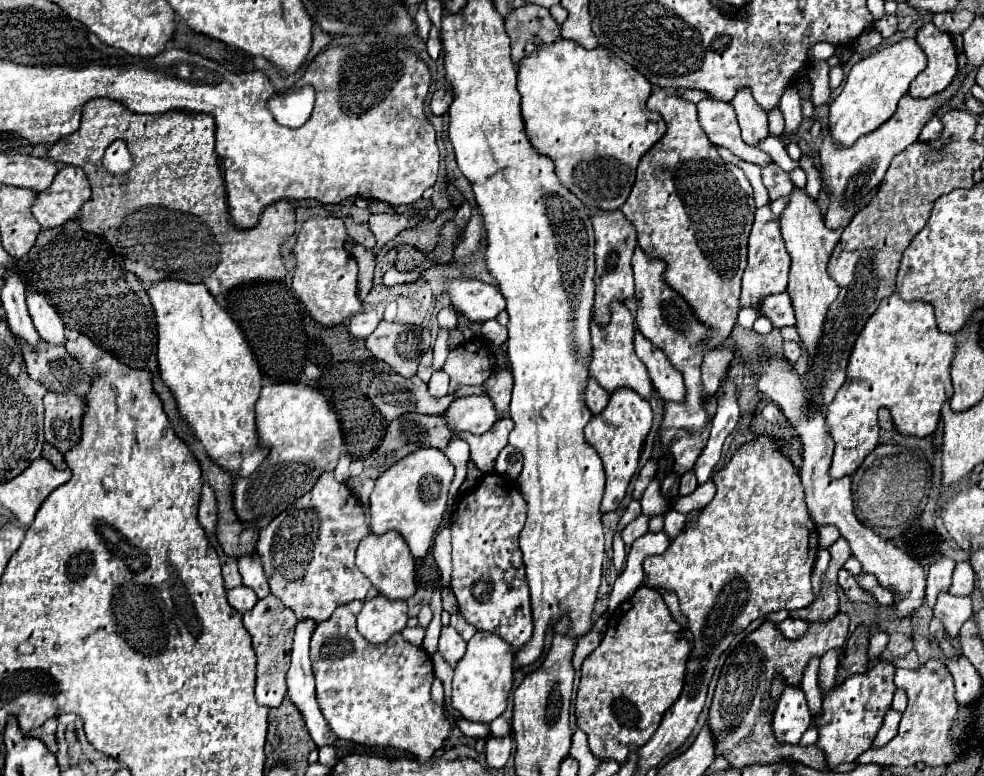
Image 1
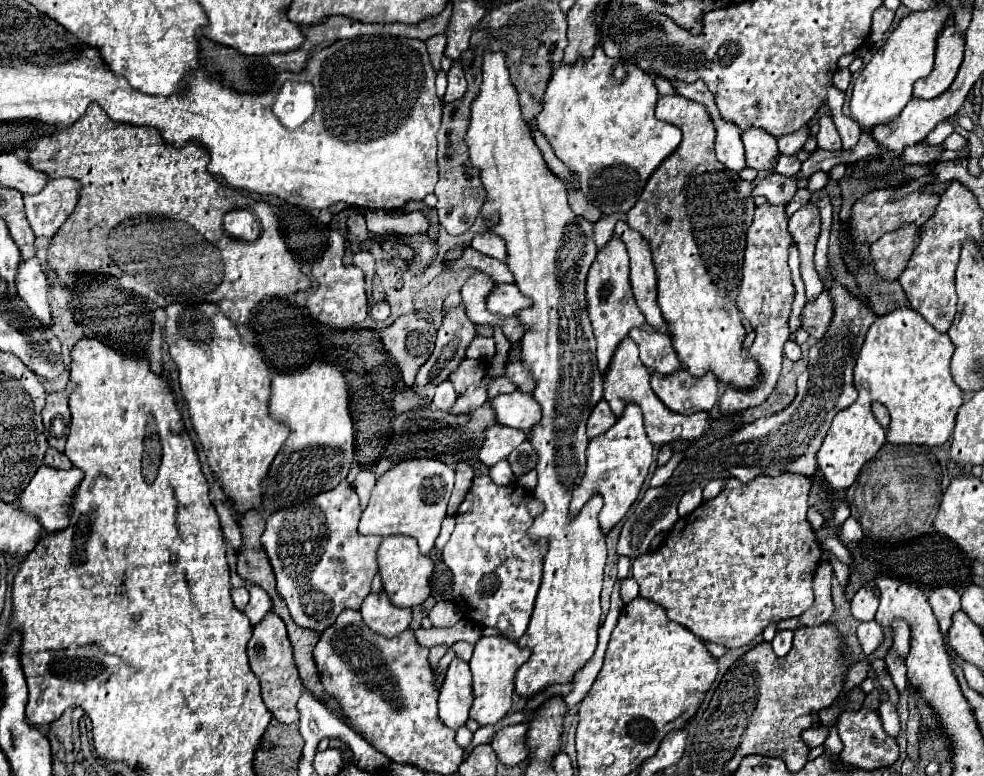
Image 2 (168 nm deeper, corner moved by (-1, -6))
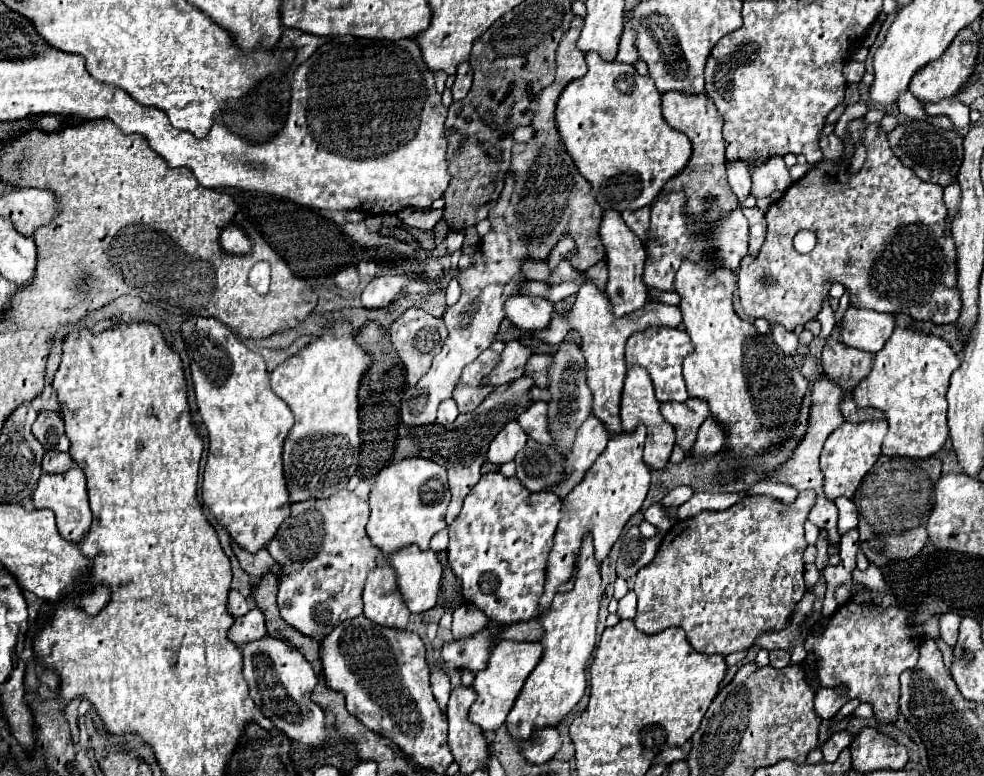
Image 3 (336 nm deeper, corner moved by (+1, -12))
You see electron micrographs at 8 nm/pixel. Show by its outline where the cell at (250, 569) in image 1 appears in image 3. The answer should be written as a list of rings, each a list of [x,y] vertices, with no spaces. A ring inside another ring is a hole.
[[[254,607],[250,613],[246,613],[240,619],[234,619],[228,639],[236,645],[246,645],[252,641],[258,641],[266,635],[266,625],[264,625],[264,615],[258,607]]]

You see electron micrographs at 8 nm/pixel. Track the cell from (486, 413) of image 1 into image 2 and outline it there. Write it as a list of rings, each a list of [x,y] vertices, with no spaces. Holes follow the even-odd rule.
[[[518,391],[508,395],[498,395],[488,401],[494,409],[494,421],[498,425],[530,431],[536,421],[540,421],[540,405],[532,399],[532,395],[520,395]]]

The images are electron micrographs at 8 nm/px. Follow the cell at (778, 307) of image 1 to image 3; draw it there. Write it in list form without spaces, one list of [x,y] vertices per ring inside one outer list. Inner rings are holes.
[[[850,307],[846,309],[838,325],[842,329],[840,333],[842,341],[846,345],[878,353],[884,347],[884,343],[890,339],[896,327],[896,319],[894,315]]]

